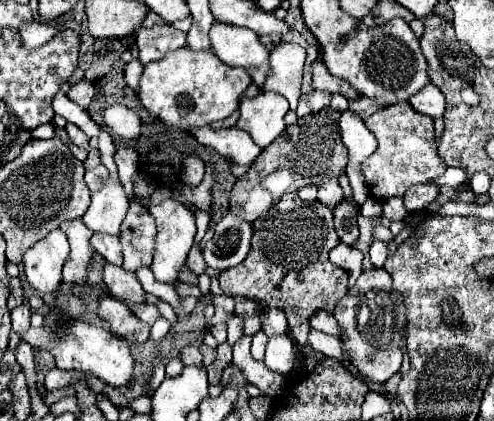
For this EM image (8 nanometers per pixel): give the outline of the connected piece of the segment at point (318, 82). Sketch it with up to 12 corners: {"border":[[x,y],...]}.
{"border":[[323,61],[313,63],[315,89],[343,93],[349,101],[359,91],[339,77],[333,77]]}

